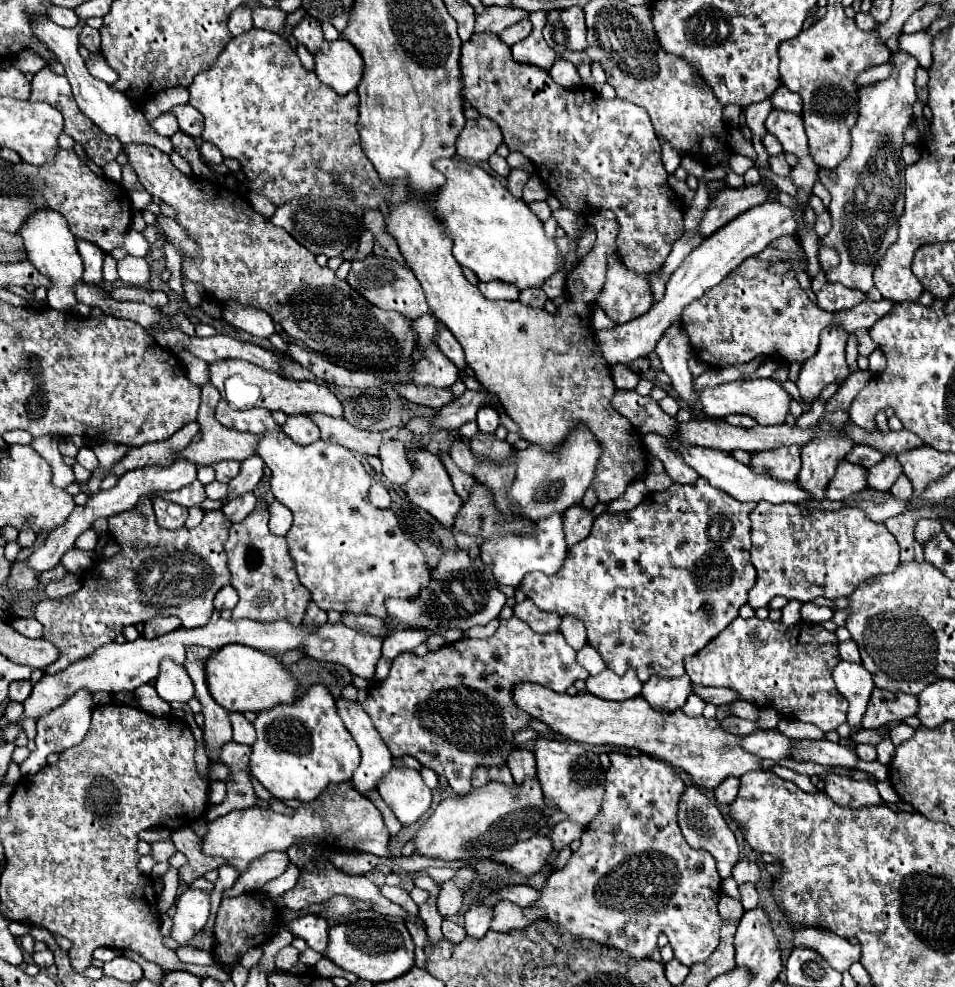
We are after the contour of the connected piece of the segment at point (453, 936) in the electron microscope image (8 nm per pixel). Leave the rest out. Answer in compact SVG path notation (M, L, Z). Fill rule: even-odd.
M444 919L444 923L442 923L442 933L444 933L444 937L450 939L452 943L460 943L460 941L466 937L464 927L460 927L460 925L456 925L454 921L448 921L448 919Z

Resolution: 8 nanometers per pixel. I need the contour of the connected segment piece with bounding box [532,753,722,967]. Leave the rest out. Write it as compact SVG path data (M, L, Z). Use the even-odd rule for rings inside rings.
M610 753L610 769L606 773L606 795L600 815L584 829L582 845L572 853L564 869L554 871L544 887L540 899L532 907L546 911L544 921L554 923L554 931L572 933L574 937L590 939L594 943L620 949L634 959L650 959L658 948L660 933L666 933L676 959L682 965L706 961L718 947L720 915L716 909L720 897L720 875L708 851L694 851L688 847L676 823L678 799L684 791L684 781L668 763L650 755Z

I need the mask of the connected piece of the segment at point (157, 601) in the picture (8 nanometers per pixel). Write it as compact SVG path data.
M146 497L138 503L138 513L120 513L108 517L108 531L112 539L118 543L120 551L114 557L104 557L96 563L96 567L84 575L82 587L62 599L42 599L36 605L36 619L44 625L44 639L54 643L60 649L60 657L56 663L44 669L44 673L60 673L68 665L78 659L84 659L106 643L112 643L116 635L122 633L126 625L138 625L156 617L178 617L184 627L202 627L210 621L214 611L214 595L230 583L228 571L228 553L224 551L224 543L228 539L228 517L222 511L206 511L204 519L198 527L186 529L180 527L176 531L168 531L158 527L152 511L152 501Z

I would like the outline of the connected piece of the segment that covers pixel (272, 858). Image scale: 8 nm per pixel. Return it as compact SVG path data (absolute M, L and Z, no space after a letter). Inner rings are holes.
M274 851L274 853L262 855L252 865L248 865L248 869L238 877L232 889L226 889L224 897L238 897L242 893L252 893L252 891L262 889L262 885L278 877L288 867L288 863L290 859L286 853Z

